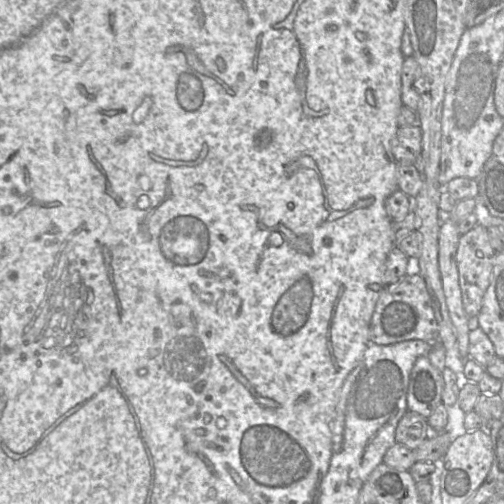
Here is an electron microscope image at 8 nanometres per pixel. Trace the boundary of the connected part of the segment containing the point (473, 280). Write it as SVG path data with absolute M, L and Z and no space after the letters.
M477 224L460 235L456 263L463 308L469 318L477 318L480 313L483 296L491 281L495 255L486 227Z

